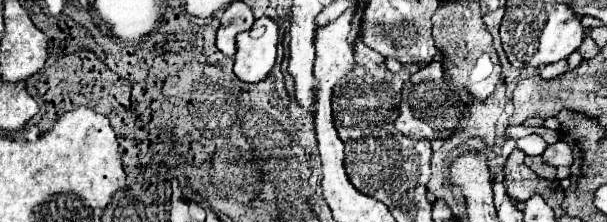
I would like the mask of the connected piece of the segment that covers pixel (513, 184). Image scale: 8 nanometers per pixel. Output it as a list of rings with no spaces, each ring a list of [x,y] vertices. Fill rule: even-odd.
[[[514,148],[504,164],[504,186],[508,194],[516,200],[528,200],[532,194],[540,194],[546,202],[562,202],[564,190],[558,182],[540,178],[534,170],[524,164],[524,152]]]

